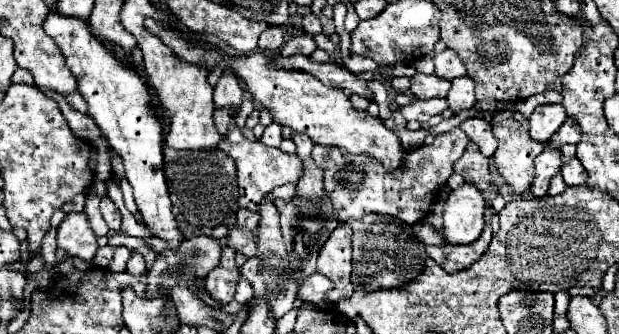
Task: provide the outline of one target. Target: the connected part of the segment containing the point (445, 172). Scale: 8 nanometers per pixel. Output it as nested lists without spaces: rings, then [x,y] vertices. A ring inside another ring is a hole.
[[[456,126],[454,130],[436,136],[434,144],[404,152],[402,166],[392,172],[388,172],[380,160],[368,154],[342,154],[336,146],[316,144],[312,148],[312,158],[324,170],[324,190],[332,200],[340,224],[346,224],[350,218],[362,218],[366,214],[388,214],[404,220],[406,224],[416,224],[428,214],[438,188],[452,176],[454,162],[464,154],[468,142],[470,140],[466,132]]]

